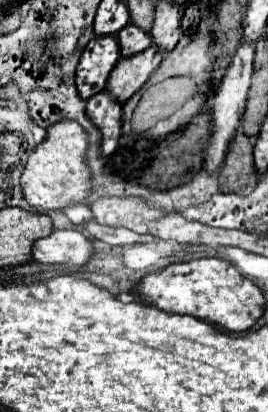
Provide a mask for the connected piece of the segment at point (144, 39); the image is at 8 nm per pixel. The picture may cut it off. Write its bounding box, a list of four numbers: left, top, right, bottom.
[119,22,151,56]

